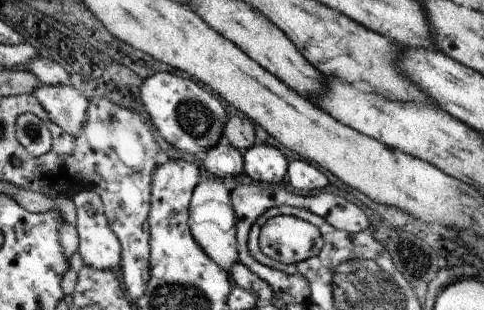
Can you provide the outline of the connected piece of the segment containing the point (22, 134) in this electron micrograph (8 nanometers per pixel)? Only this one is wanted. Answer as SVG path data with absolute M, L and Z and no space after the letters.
M28 112L18 117L16 138L22 147L32 157L41 157L48 153L52 146L52 137L46 123Z

